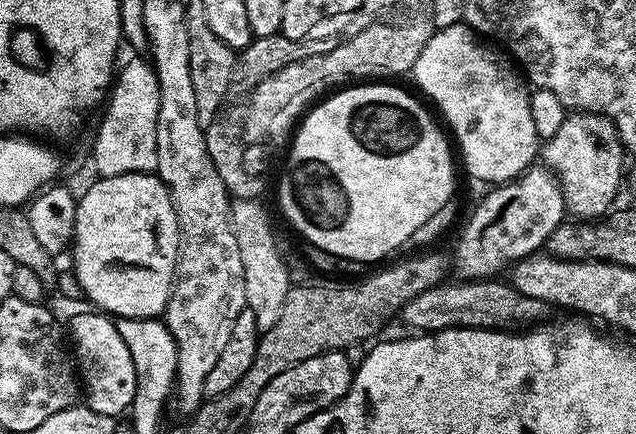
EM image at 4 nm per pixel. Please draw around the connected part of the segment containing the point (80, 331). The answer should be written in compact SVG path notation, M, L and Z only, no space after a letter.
M103 312L76 314L72 318L70 346L78 363L78 374L82 379L82 394L86 404L94 412L116 418L131 407L135 394L135 372L133 357L119 335L115 321Z

